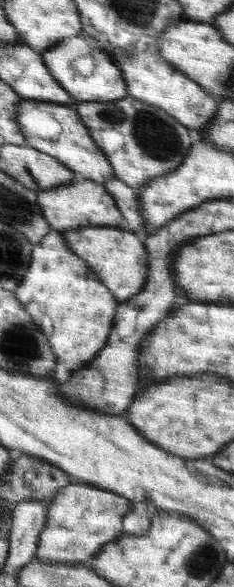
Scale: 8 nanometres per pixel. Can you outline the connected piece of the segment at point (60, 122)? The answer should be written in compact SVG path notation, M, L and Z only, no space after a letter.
M23 100L17 109L16 118L29 146L56 157L57 161L68 166L79 178L101 182L103 185L105 181L115 179L112 162L107 160L101 147L95 144L75 107L40 100Z

